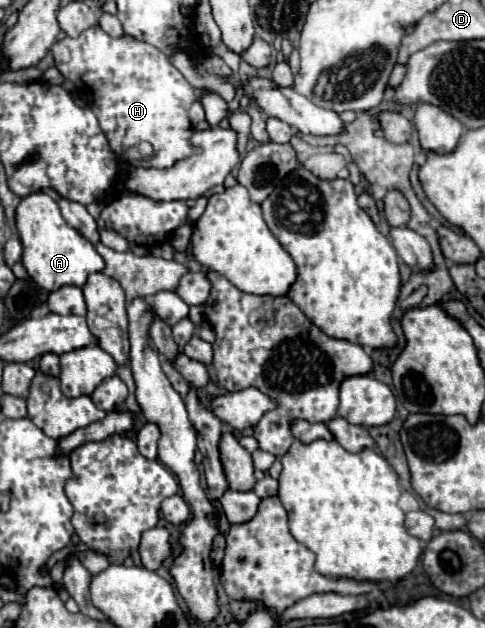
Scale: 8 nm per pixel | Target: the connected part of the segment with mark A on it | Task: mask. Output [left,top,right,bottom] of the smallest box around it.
[17,192,105,292]

